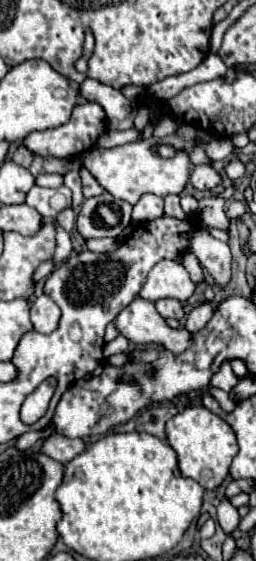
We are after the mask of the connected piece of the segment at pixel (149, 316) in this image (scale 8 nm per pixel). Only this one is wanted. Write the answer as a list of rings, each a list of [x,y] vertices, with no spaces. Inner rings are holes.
[[[135,297],[115,317],[115,327],[133,343],[159,343],[173,355],[191,347],[193,335],[187,329],[171,329],[165,319],[159,317],[155,305],[143,297]]]

